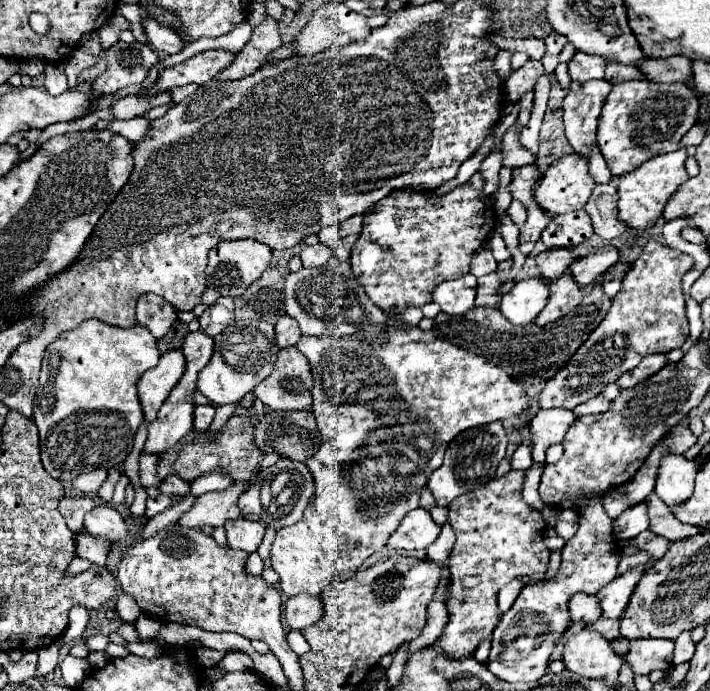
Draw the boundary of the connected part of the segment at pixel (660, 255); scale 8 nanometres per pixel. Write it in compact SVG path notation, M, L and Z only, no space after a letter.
M654 239L648 241L646 247L642 249L642 255L634 261L632 271L628 271L626 279L622 281L622 289L614 297L612 309L608 311L606 319L580 345L580 349L572 355L572 361L568 361L568 365L574 367L574 373L556 373L556 377L552 377L552 381L548 381L548 385L540 393L540 399L538 399L540 407L542 409L552 409L552 407L574 409L576 405L600 395L604 385L618 381L620 375L632 371L646 355L668 353L672 349L682 347L682 343L688 337L688 319L686 319L686 309L684 309L686 303L684 303L684 295L682 295L682 277L692 267L692 263L694 261L690 255L680 253Z

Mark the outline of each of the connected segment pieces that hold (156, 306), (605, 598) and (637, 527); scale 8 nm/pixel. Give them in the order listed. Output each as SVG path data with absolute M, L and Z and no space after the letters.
M148 293L138 299L136 317L140 325L144 325L156 339L160 339L168 333L170 325L176 321L176 309L168 305L160 295Z
M632 569L618 579L610 581L604 589L598 591L598 601L602 603L602 617L606 619L620 619L626 611L626 605L630 601L630 595L634 587L638 585L644 569Z
M646 503L634 505L632 509L624 511L618 519L614 519L616 537L636 537L638 533L648 529L648 515L646 515Z

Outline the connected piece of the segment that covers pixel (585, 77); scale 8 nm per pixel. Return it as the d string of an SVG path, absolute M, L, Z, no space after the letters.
M576 51L576 55L570 61L570 77L572 81L586 83L590 79L604 79L606 59L600 55L588 55Z

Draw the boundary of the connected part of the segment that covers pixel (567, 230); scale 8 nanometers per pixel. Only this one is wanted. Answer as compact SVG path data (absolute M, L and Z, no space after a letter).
M570 211L564 213L562 217L554 217L544 233L542 241L548 249L558 249L558 247L576 247L584 241L588 241L594 235L592 225L588 221L586 211Z

